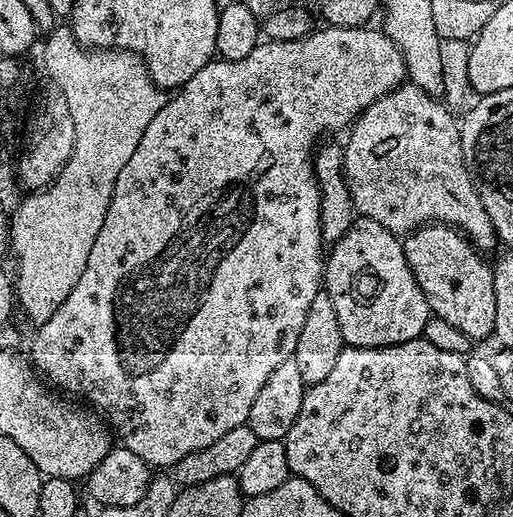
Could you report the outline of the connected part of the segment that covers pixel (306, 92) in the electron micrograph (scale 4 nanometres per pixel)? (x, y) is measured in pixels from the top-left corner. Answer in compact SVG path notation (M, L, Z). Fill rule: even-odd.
M320 27L312 32L311 35L302 36L301 39L293 42L281 42L280 40L261 42L245 58L237 58L236 60L213 58L208 64L201 66L201 70L197 70L197 74L193 74L193 78L189 78L189 82L181 85L174 95L168 99L167 104L161 106L161 110L157 110L157 115L153 118L153 122L149 122L149 126L145 126L145 134L141 134L141 142L137 142L137 150L133 150L133 155L129 157L129 162L125 162L125 167L122 168L121 174L117 174L117 182L113 186L113 198L109 202L109 210L105 210L105 222L101 222L101 230L97 234L96 240L93 241L93 250L89 250L89 262L85 262L85 270L81 270L81 274L77 278L77 286L73 286L69 290L69 298L65 298L65 302L61 302L61 306L57 306L57 314L53 314L53 318L49 318L44 324L38 325L36 332L39 333L36 334L35 341L31 344L30 363L56 389L62 390L64 393L72 392L72 394L67 393L72 397L84 396L92 404L88 405L96 413L105 417L106 423L113 429L114 435L116 437L119 435L123 439L120 440L122 447L133 450L133 454L137 454L137 458L144 460L152 469L174 469L175 464L181 462L181 458L185 458L185 454L193 454L193 450L201 450L205 446L210 446L212 442L217 442L217 438L222 438L223 435L229 434L229 430L237 430L237 426L246 424L249 418L249 410L253 410L253 402L257 399L261 386L265 386L265 381L269 378L269 374L273 374L273 370L277 370L277 366L281 366L281 362L294 357L297 338L301 338L301 325L305 322L305 313L309 311L313 298L317 298L317 294L321 291L321 285L325 280L325 241L321 234L319 184L315 180L315 166L313 163L315 149L320 141L326 137L323 136L326 132L335 132L338 128L343 127L343 129L346 129L354 121L355 117L361 115L370 104L377 102L385 94L389 94L407 80L407 66L401 50L387 37L386 32L378 27L375 27L376 29L373 27Z

